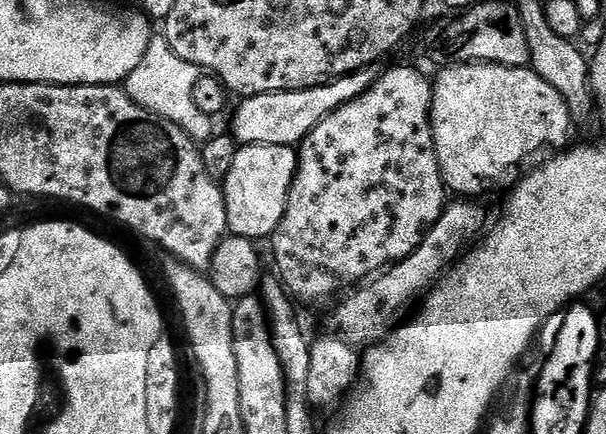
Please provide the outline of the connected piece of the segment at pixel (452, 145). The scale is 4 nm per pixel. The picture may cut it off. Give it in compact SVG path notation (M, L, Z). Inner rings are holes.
M458 63L455 67L445 67L432 83L432 104L430 124L432 141L444 186L449 192L457 191L457 196L472 197L475 191L484 187L484 179L500 179L507 171L524 163L535 151L543 147L564 149L569 146L568 134L574 128L572 114L568 112L566 101L554 89L546 85L542 77L532 71L531 66L503 67L493 63Z

